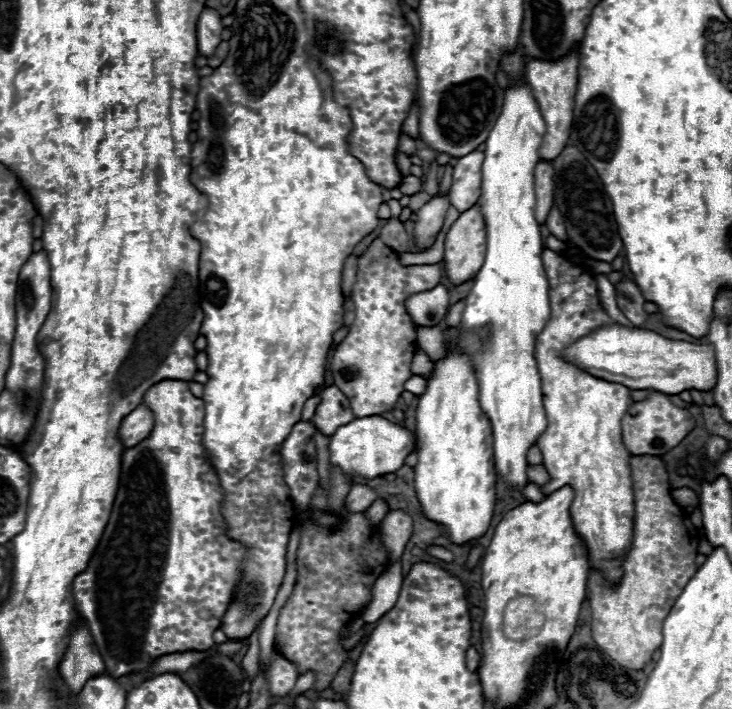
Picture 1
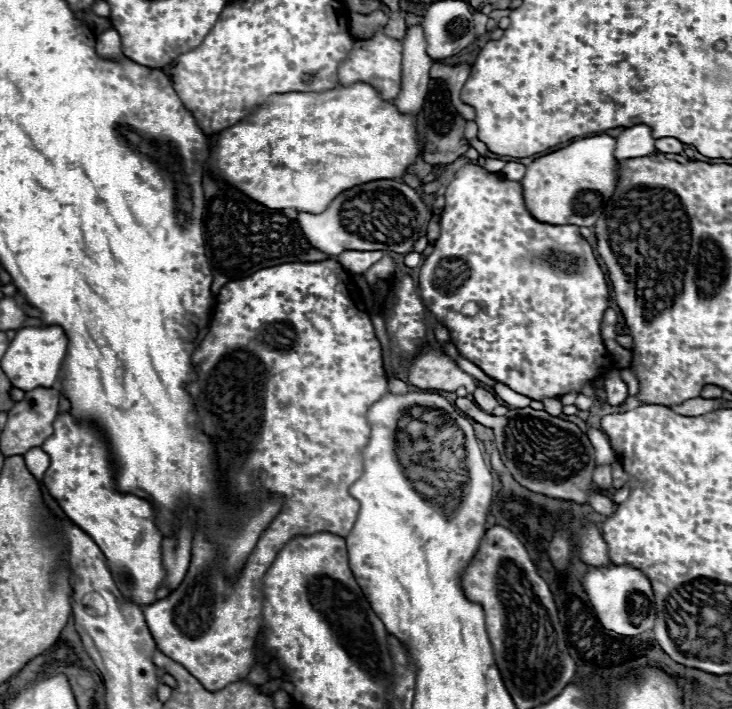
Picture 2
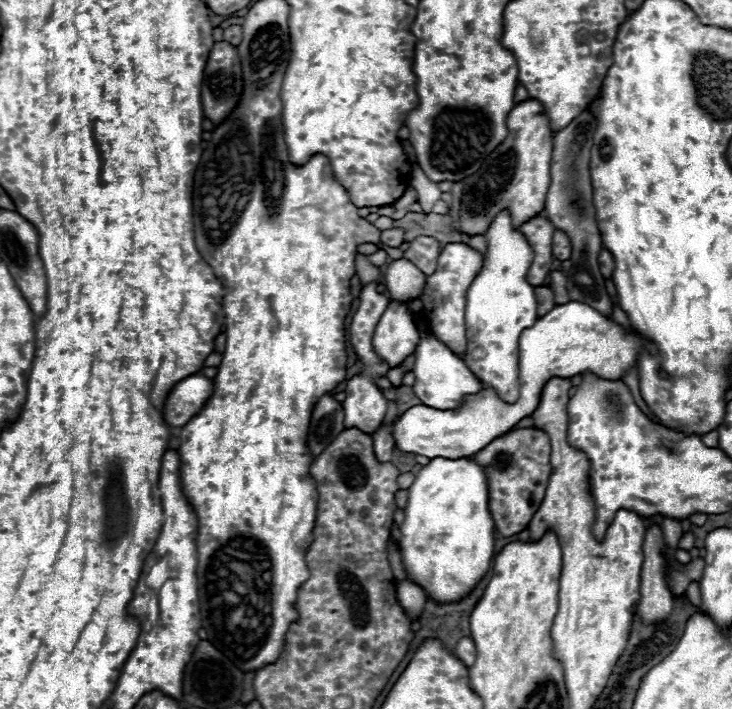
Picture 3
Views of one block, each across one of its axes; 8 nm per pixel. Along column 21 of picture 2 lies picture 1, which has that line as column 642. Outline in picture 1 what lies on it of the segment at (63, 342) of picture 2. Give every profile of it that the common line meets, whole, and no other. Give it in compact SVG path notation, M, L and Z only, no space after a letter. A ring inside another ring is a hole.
M612 324L598 328L564 350L564 356L576 362L582 370L608 382L624 384L632 390L658 390L662 394L678 394L690 388L710 390L716 384L716 358L710 344L674 342L644 328L626 328Z

